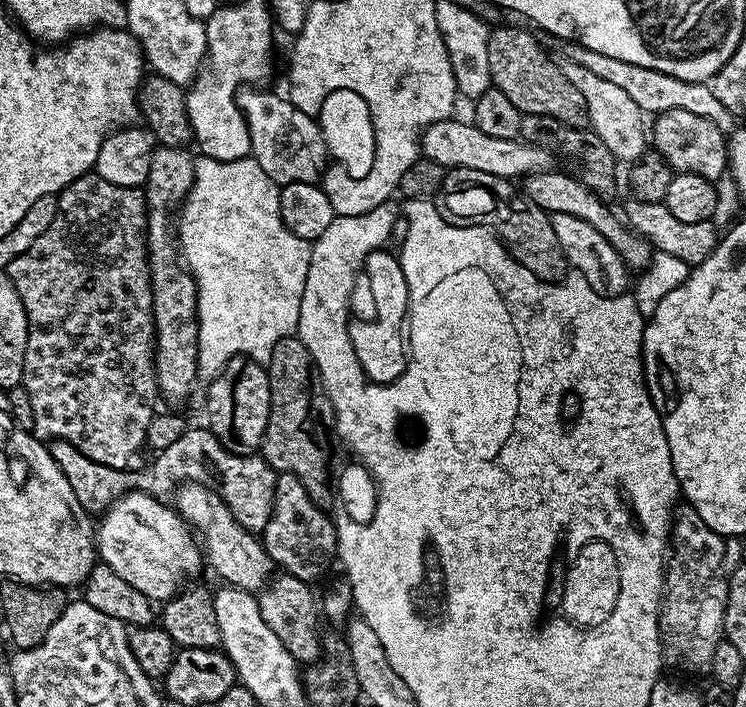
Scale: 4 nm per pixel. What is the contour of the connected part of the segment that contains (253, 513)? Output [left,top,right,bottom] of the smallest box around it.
[47,426,277,534]

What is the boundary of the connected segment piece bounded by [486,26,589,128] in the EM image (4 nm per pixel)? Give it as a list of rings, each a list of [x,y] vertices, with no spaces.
[[[496,26],[487,33],[490,52],[486,55],[486,74],[493,85],[518,106],[525,116],[542,114],[575,128],[589,127],[586,98],[574,87],[574,82],[562,74],[560,64],[548,57],[548,52],[536,41],[537,33],[524,28]]]

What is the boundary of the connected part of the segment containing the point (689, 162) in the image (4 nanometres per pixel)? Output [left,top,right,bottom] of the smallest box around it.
[650,109,729,182]

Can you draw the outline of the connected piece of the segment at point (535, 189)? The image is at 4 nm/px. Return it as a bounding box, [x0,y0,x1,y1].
[522,171,654,270]

